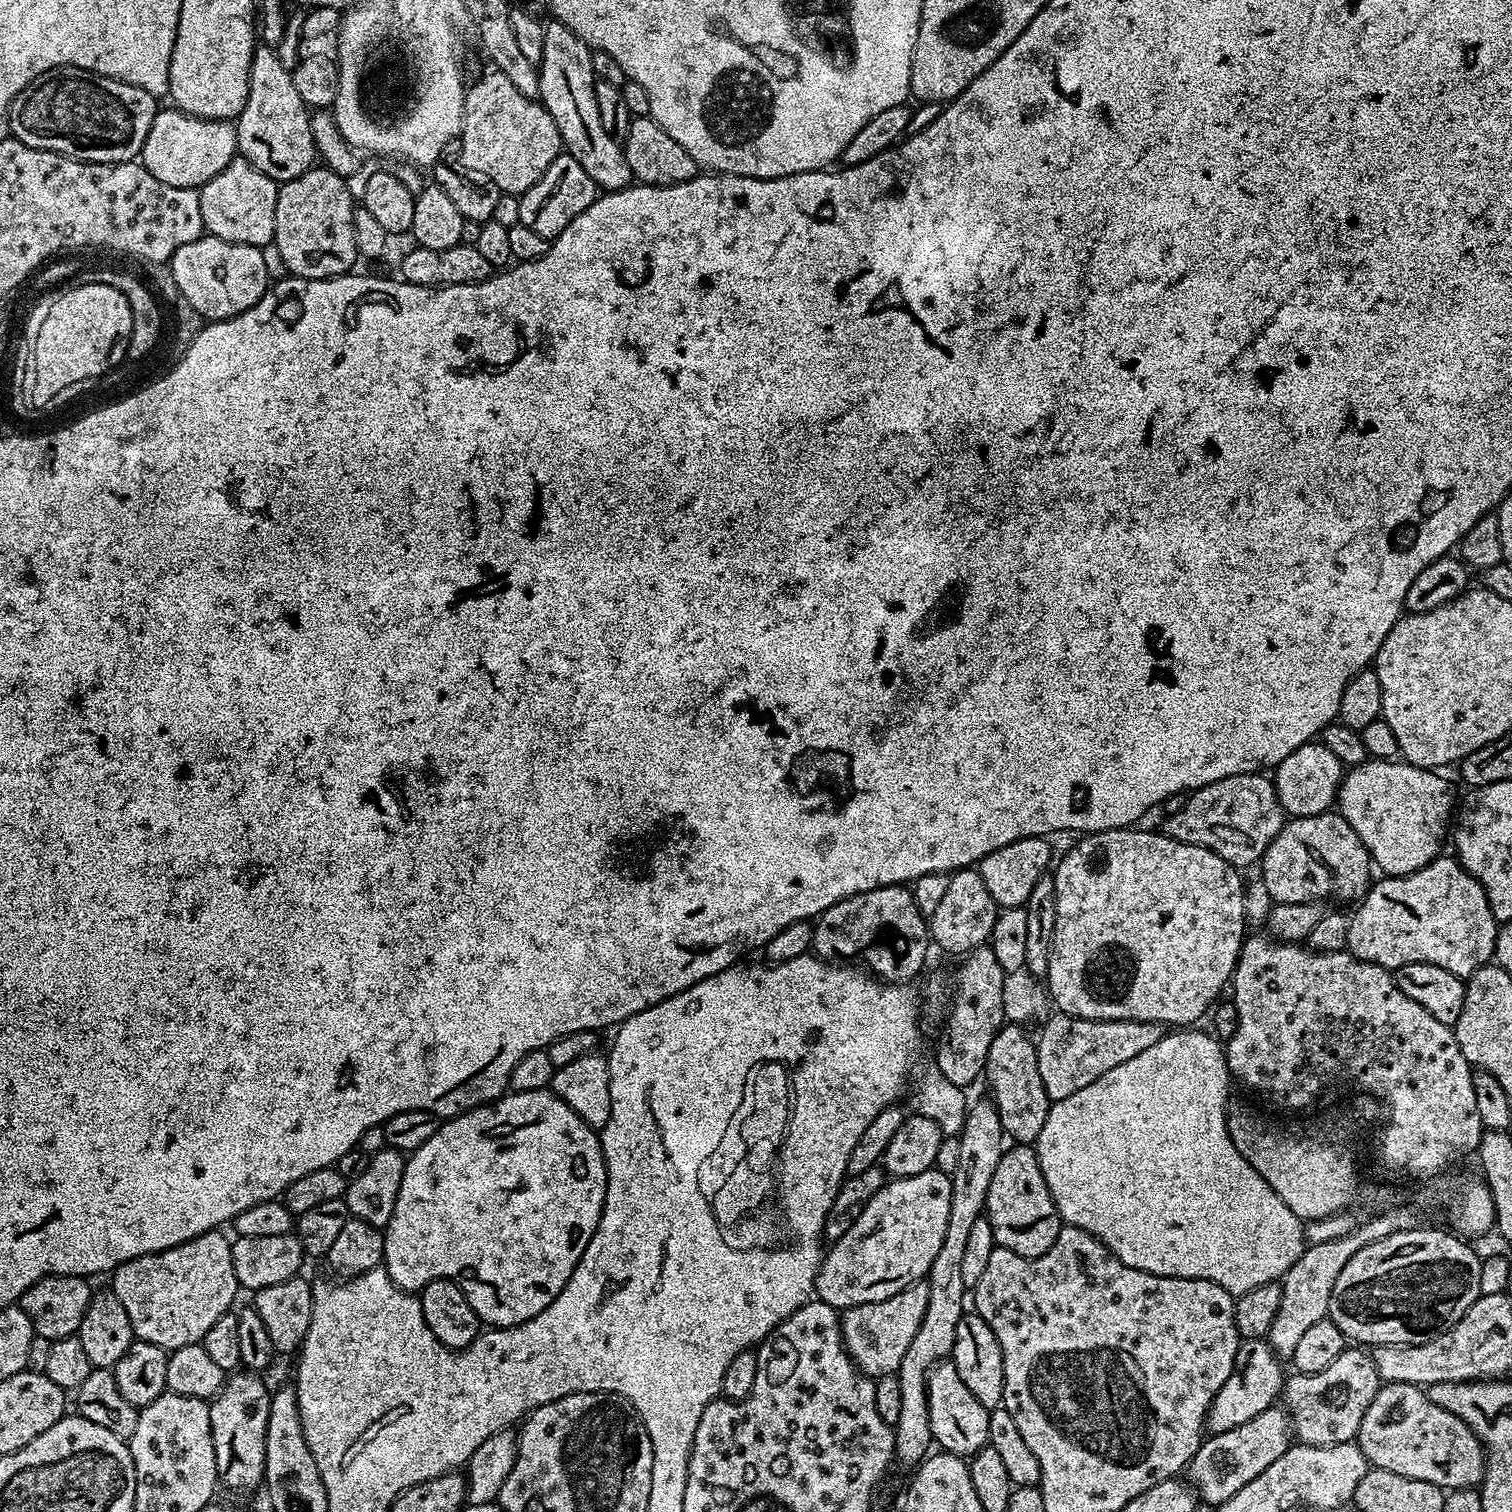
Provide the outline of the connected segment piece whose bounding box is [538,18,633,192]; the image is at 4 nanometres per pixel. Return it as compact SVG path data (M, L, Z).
M549 19L544 25L542 58L538 65L540 95L538 97L550 118L558 126L563 151L580 163L582 170L594 178L597 189L617 192L633 183L632 171L624 157L621 141L610 138L598 118L598 102L594 99L596 75L592 69L593 49L588 47L570 26L560 20Z

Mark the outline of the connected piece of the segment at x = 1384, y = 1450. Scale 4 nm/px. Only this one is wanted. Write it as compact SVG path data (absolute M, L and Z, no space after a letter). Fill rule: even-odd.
M1385 1384L1374 1394L1370 1410L1362 1418L1358 1443L1369 1465L1406 1478L1418 1478L1434 1486L1451 1490L1453 1488L1476 1488L1484 1479L1484 1445L1480 1439L1450 1410L1438 1406L1428 1397L1427 1391L1418 1384Z

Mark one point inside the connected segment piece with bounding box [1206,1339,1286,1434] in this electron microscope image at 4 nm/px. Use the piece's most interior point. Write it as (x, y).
(1257, 1382)

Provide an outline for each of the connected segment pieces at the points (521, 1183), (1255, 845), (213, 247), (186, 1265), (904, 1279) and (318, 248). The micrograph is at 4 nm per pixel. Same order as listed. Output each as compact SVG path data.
M551 1090L509 1091L491 1104L482 1104L479 1108L472 1108L460 1116L445 1119L434 1138L430 1138L430 1142L422 1142L419 1150L405 1159L398 1202L394 1202L394 1214L390 1214L388 1227L383 1229L382 1267L403 1292L413 1294L419 1293L431 1280L454 1280L485 1325L509 1328L521 1324L542 1314L542 1310L546 1310L546 1306L550 1306L550 1302L554 1302L554 1298L562 1294L562 1286L570 1282L574 1266L582 1258L590 1238L594 1238L594 1230L598 1230L607 1189L608 1171L597 1129L582 1122L582 1118L578 1118L578 1114L574 1114L574 1110L570 1110L570 1106L566 1106L566 1102L559 1100Z
M1260 772L1234 774L1230 778L1222 778L1222 782L1210 782L1210 786L1202 786L1197 792L1189 795L1184 809L1178 810L1178 814L1169 816L1163 821L1164 835L1183 844L1202 846L1221 856L1226 863L1236 865L1240 870L1244 870L1247 864L1255 865L1263 860L1264 852L1270 846L1270 842L1274 842L1274 838L1283 830L1286 823L1286 813L1278 802L1275 783L1264 776L1267 775Z
M207 234L188 243L187 246L182 246L172 255L170 261L174 281L177 283L182 299L190 302L190 306L194 306L194 310L198 310L200 317L208 322L229 320L246 310L250 310L265 296L270 287L265 261L260 251L261 249L254 246L246 246L238 242L226 242L222 238Z
M220 1230L207 1232L170 1250L139 1256L115 1268L110 1276L110 1290L126 1309L126 1318L130 1318L135 1339L157 1344L165 1350L198 1344L203 1341L206 1330L210 1330L210 1326L214 1326L218 1318L230 1311L236 1300L238 1285L234 1274L232 1240L222 1233Z
M936 1167L926 1170L922 1174L914 1174L913 1176L901 1176L892 1178L885 1183L882 1190L878 1190L878 1194L874 1194L874 1198L870 1198L870 1202L866 1202L866 1210L862 1210L862 1214L858 1214L858 1222L854 1222L854 1226L850 1226L850 1230L846 1230L846 1234L842 1234L842 1238L831 1241L832 1248L823 1253L820 1261L820 1269L816 1275L816 1291L815 1295L822 1302L826 1302L830 1307L843 1310L845 1308L853 1308L854 1306L862 1306L870 1302L882 1302L882 1298L894 1298L894 1294L898 1294L902 1290L906 1290L912 1284L919 1284L927 1277L928 1272L932 1268L934 1258L938 1258L938 1250L942 1250L942 1238L946 1238L946 1222L950 1219L950 1190L952 1189L952 1178L949 1173L940 1172Z
M313 166L296 180L286 180L279 185L278 206L274 210L275 243L288 267L289 273L307 280L329 280L351 273L358 261L354 242L354 214L357 201L352 201L349 181L334 174L325 166Z

